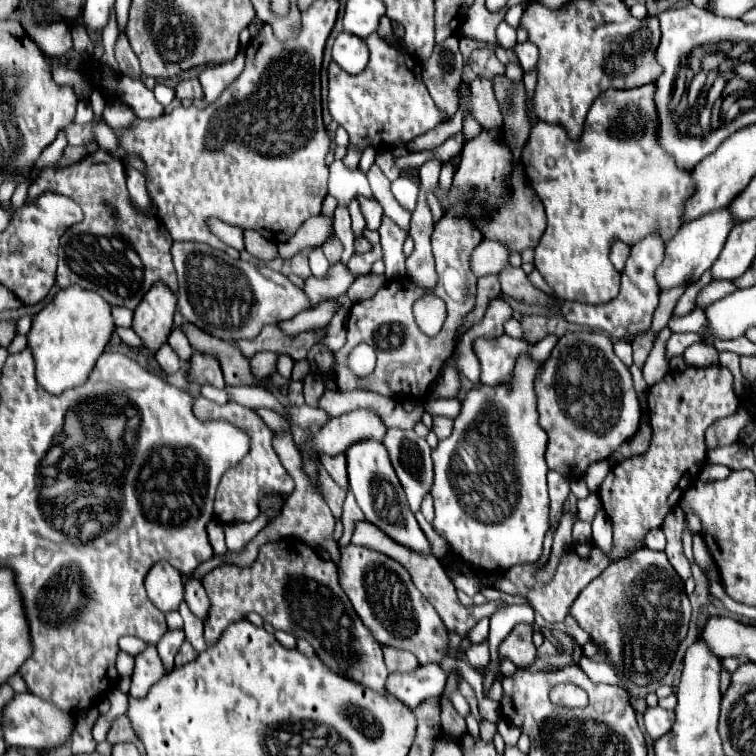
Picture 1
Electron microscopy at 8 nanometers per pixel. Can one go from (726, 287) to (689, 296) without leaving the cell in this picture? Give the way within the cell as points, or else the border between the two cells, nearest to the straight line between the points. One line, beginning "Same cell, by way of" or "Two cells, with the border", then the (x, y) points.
Two cells, with the border (697, 308), (696, 299), (699, 295), (699, 292), (701, 292), (701, 290), (705, 288), (707, 284), (709, 284), (709, 282), (713, 281)

